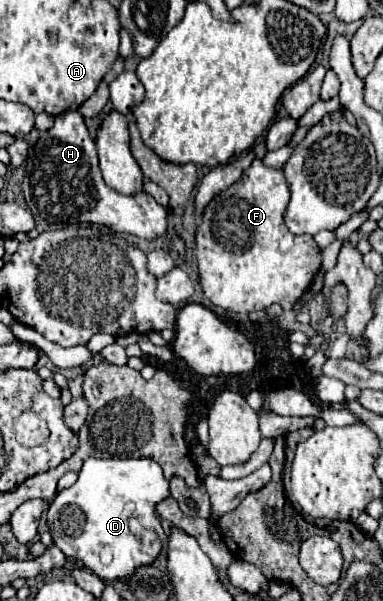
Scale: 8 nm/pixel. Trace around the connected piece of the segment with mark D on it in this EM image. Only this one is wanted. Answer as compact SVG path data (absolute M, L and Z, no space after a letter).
M90 457L82 465L78 481L56 493L48 509L48 527L60 551L86 565L102 581L122 581L142 565L154 563L162 549L166 533L156 515L156 505L170 497L168 479L152 457Z

